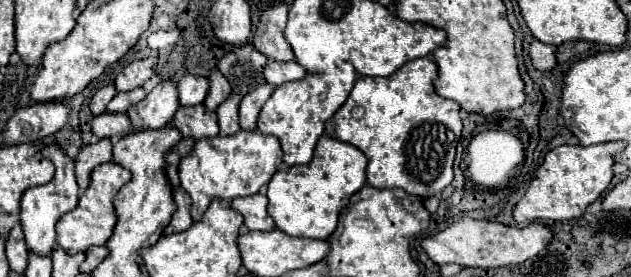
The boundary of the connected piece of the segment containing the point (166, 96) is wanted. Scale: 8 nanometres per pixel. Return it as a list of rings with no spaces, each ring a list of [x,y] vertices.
[[[176,78],[162,80],[144,100],[130,108],[128,116],[132,120],[132,130],[142,128],[162,128],[166,126],[174,112],[178,110],[178,84]]]

